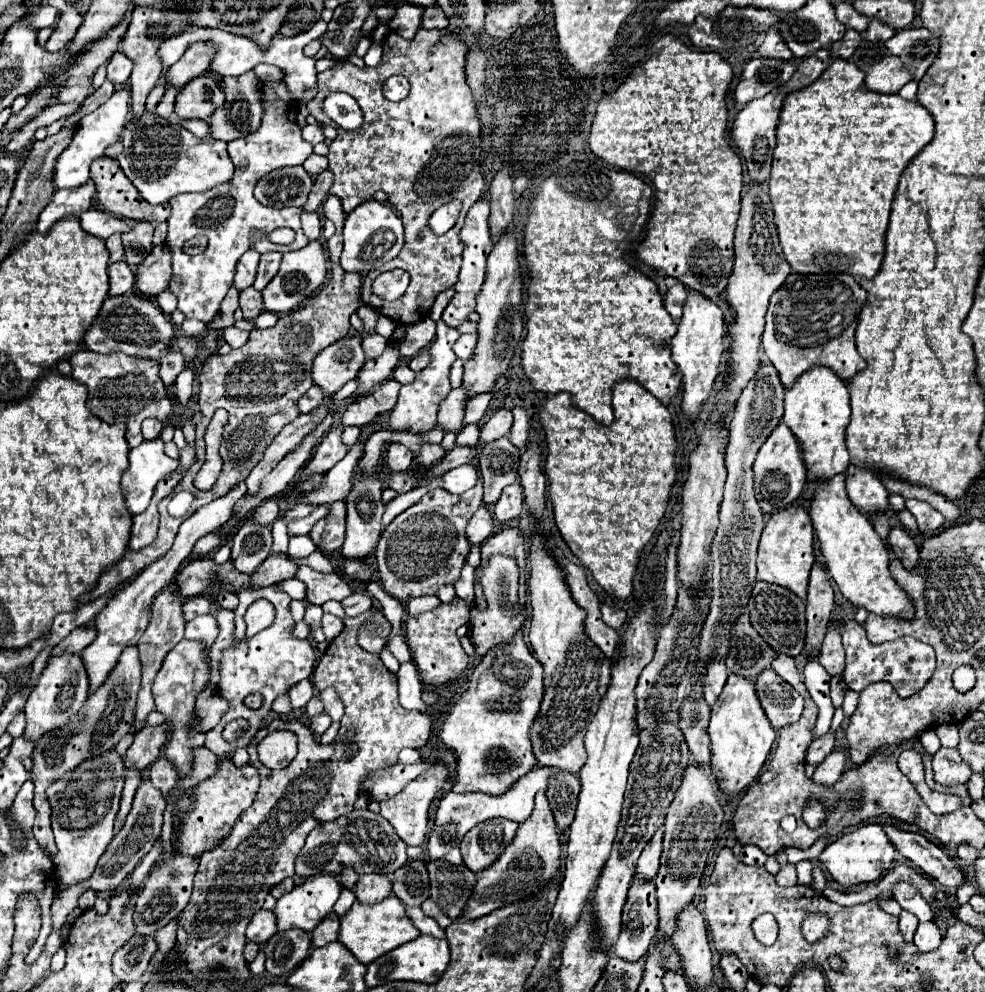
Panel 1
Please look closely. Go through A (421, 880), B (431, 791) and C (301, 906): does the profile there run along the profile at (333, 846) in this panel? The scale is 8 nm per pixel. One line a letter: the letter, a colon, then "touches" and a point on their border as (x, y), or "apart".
A: touches (399, 867)
B: touches (394, 828)
C: touches (323, 873)

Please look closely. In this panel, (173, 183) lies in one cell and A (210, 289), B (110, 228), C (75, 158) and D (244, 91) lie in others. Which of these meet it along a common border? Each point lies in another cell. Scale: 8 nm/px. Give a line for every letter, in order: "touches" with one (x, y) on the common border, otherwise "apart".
A: touches (215, 185)
B: apart
C: touches (124, 129)
D: touches (218, 139)

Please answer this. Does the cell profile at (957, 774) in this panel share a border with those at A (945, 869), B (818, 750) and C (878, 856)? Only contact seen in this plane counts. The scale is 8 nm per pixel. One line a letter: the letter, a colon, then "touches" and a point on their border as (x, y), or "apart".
A: apart
B: apart
C: apart

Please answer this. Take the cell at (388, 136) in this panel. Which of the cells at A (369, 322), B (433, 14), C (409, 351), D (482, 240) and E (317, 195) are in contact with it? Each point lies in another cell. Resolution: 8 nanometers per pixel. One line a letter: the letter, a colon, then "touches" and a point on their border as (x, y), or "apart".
A: touches (372, 307)
B: touches (433, 28)
C: touches (417, 321)
D: touches (462, 241)
E: touches (333, 180)

